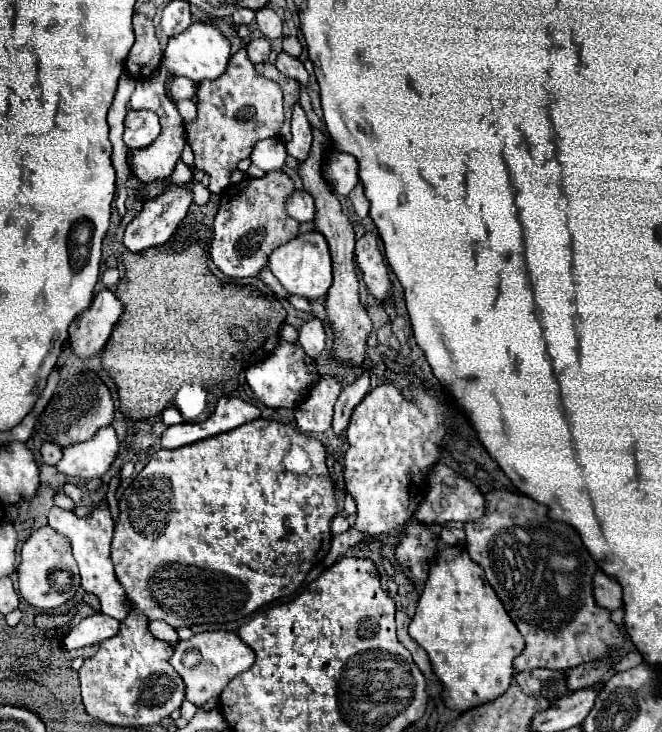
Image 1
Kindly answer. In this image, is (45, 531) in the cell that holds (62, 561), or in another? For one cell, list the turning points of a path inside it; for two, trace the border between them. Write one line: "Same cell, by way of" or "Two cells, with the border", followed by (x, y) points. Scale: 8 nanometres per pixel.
Same cell, by way of (41, 542)

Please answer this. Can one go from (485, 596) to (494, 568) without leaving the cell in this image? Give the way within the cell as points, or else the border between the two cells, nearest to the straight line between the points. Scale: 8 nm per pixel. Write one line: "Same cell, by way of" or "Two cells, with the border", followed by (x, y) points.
Two cells, with the border (464, 546), (470, 558), (483, 568), (488, 584), (494, 589), (498, 598), (502, 601), (506, 612), (508, 612), (513, 623), (518, 627), (523, 636)

